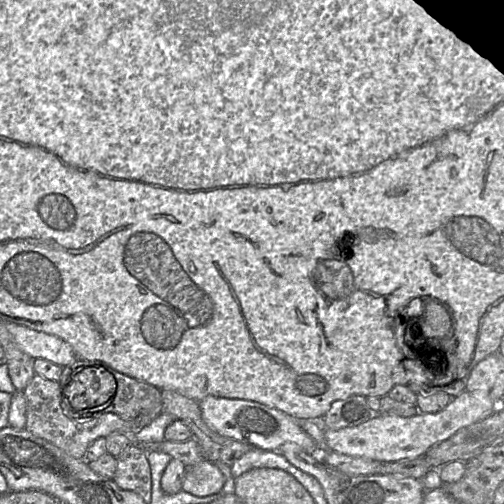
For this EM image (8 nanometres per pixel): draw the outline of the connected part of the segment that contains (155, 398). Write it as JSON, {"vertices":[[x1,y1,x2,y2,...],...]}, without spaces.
{"vertices":[[109,366,102,367,114,376,117,391,113,403,99,415,115,413,131,426,131,431,139,432,162,413,162,396,157,387]]}

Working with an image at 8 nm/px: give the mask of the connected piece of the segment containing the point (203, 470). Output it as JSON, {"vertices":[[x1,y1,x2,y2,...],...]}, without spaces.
{"vertices":[[203,461,186,467,182,490,198,497,221,494,225,477,220,468,211,461]]}

